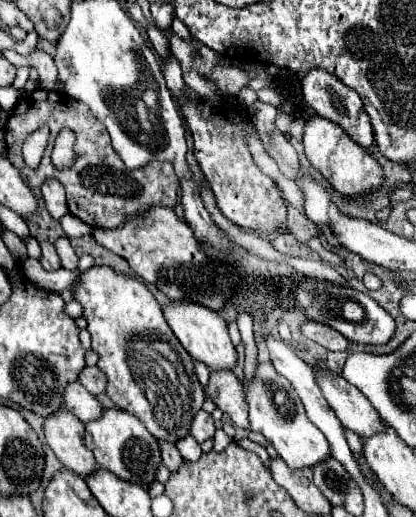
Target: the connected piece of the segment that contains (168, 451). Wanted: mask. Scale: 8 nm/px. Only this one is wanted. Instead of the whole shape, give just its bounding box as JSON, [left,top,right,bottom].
[160,441,184,473]

